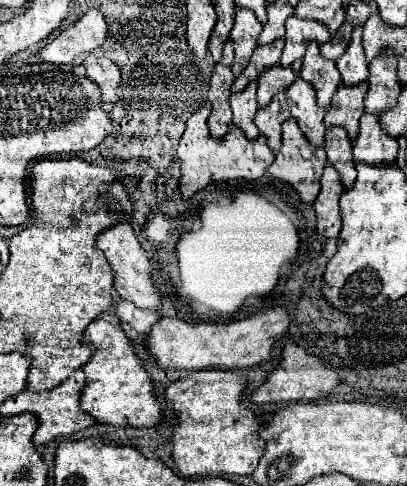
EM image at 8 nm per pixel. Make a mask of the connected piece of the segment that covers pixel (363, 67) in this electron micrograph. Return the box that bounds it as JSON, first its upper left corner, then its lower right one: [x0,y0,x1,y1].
[337,27,369,85]

